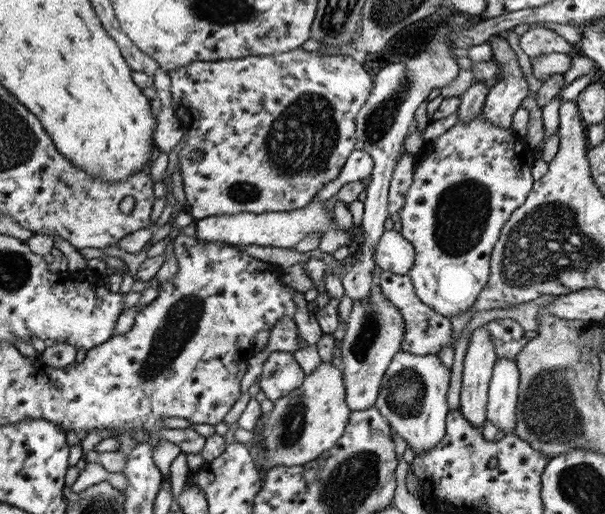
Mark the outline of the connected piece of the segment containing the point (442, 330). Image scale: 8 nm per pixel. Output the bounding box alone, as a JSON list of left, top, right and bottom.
[375,271,453,355]

